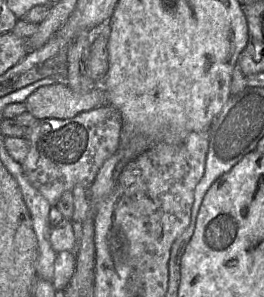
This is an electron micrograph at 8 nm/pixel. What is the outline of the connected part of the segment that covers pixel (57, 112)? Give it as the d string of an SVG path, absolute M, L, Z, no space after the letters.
M61 81L38 88L27 97L24 103L27 111L30 112L36 119L44 120L49 118L72 118L81 112L101 106L105 104L106 101L107 97L102 85L98 85L88 92L79 93L69 87L66 81Z

